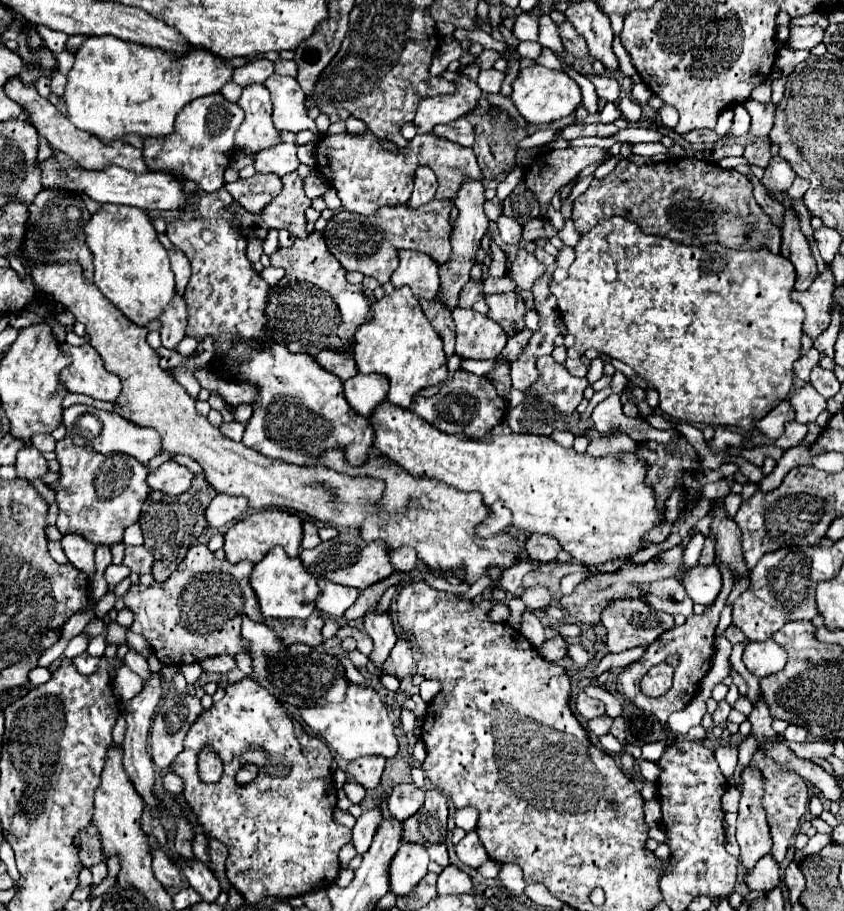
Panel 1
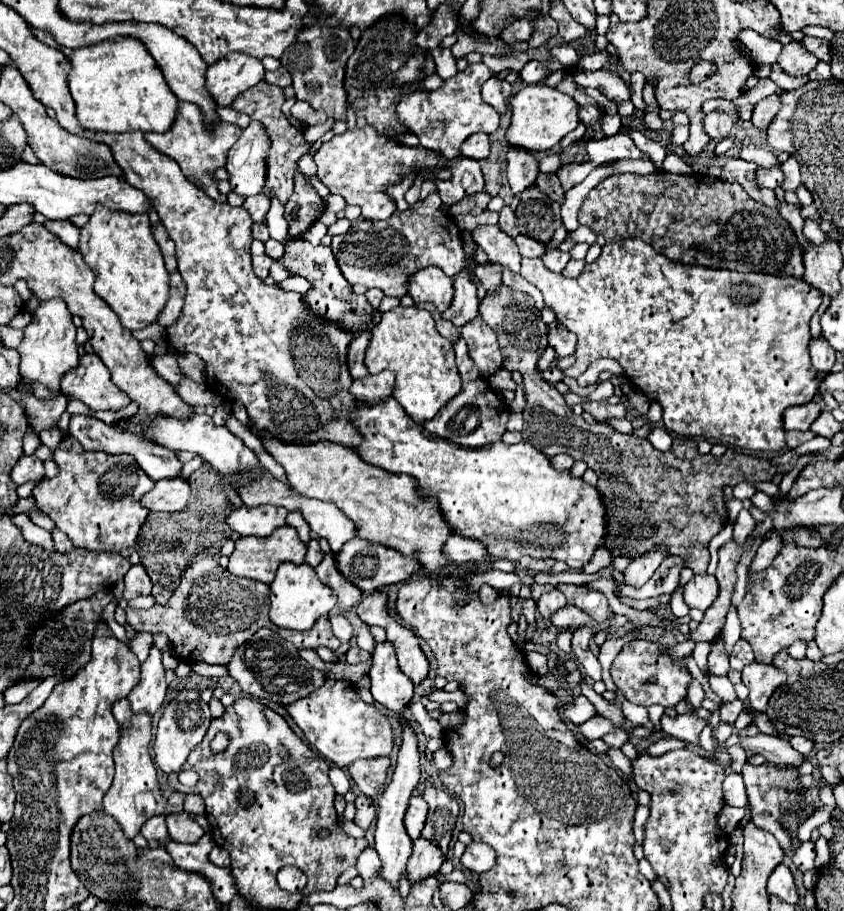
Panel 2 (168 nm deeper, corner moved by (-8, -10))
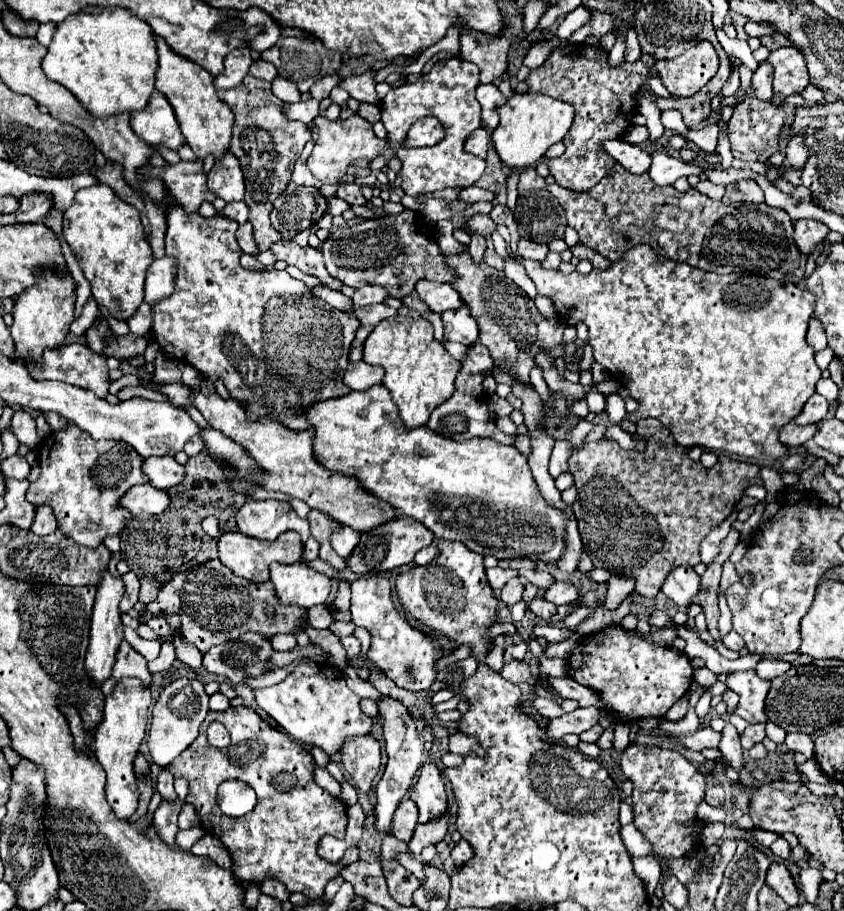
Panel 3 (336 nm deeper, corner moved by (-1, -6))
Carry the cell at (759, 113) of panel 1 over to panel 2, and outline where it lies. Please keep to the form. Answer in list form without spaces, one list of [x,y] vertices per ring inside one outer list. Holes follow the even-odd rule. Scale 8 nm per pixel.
[[[770,95],[762,101],[756,103],[754,107],[754,115],[752,115],[752,123],[758,127],[758,129],[768,129],[768,125],[772,123],[774,115],[778,113],[780,109],[780,97],[778,95]]]

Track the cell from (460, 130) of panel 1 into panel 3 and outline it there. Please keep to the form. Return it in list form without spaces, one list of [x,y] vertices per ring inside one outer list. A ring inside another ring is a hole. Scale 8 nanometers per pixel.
[[[481,127],[481,129],[475,129],[475,131],[469,135],[469,139],[467,139],[467,143],[465,143],[465,151],[467,151],[467,153],[473,153],[473,155],[477,155],[477,157],[485,157],[487,145],[489,145],[489,131]]]

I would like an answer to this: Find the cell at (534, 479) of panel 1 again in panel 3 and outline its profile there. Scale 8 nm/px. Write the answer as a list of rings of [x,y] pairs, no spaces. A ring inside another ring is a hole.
[[[383,385],[367,391],[351,391],[337,399],[327,399],[311,405],[307,411],[309,423],[315,427],[313,449],[321,465],[331,471],[353,475],[361,485],[391,503],[397,511],[421,521],[435,537],[461,541],[471,551],[495,555],[497,559],[525,557],[531,561],[555,563],[563,557],[567,515],[563,509],[547,505],[531,475],[527,457],[515,445],[501,445],[495,439],[453,441],[429,427],[407,431],[399,419],[399,411]]]

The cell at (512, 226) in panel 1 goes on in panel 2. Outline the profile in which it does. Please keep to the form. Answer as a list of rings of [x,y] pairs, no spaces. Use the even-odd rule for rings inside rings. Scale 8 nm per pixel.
[[[518,235],[516,243],[518,243],[518,249],[520,249],[522,257],[542,257],[548,251],[546,245],[542,245],[542,243],[526,237],[526,235]]]

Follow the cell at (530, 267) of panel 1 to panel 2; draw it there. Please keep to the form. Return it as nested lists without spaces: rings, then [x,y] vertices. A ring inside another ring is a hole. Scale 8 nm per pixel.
[[[624,239],[622,245],[618,241],[608,243],[600,257],[586,265],[580,277],[568,279],[564,275],[554,275],[544,267],[540,259],[522,259],[522,269],[520,275],[530,281],[534,287],[540,289],[544,295],[544,303],[556,313],[558,323],[562,323],[566,329],[570,329],[578,337],[578,347],[576,347],[576,363],[564,371],[566,377],[580,377],[592,361],[598,357],[610,357],[620,363],[624,369],[626,377],[642,389],[650,399],[658,401],[662,405],[664,413],[664,425],[666,429],[684,435],[684,437],[710,437],[726,447],[738,447],[738,449],[750,449],[750,451],[780,451],[786,449],[786,439],[784,439],[784,425],[782,425],[782,415],[788,407],[792,405],[804,405],[814,399],[818,393],[818,371],[810,363],[808,355],[808,341],[810,341],[810,319],[818,311],[822,303],[822,293],[812,287],[810,283],[802,279],[790,279],[790,277],[774,277],[774,275],[762,275],[762,273],[736,273],[736,271],[722,271],[722,269],[706,269],[706,267],[690,267],[682,263],[668,263],[668,259],[660,253],[656,253],[648,243],[642,239]],[[742,295],[754,295],[754,299],[748,303]],[[736,297],[736,299],[734,299]]]

